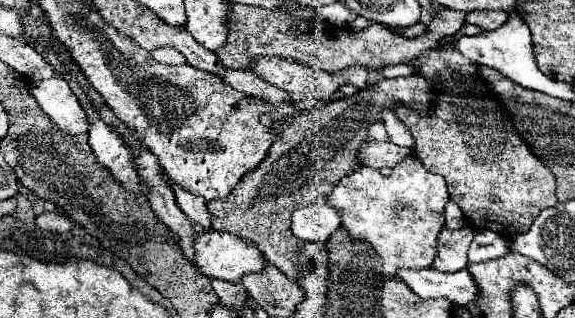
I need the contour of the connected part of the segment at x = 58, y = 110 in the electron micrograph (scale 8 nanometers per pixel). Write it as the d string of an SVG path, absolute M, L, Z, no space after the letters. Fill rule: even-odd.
M55 74L49 80L31 82L33 98L39 102L41 110L57 124L57 128L65 134L87 134L89 120L77 100L77 96L71 92L69 84Z

